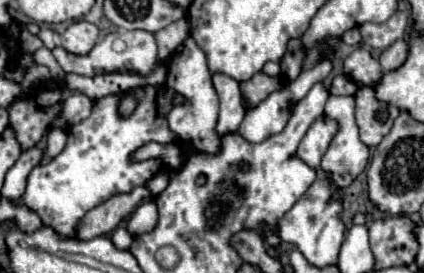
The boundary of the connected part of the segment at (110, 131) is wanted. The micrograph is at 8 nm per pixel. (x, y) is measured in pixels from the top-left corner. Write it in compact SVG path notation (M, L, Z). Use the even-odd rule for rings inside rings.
M142 85L96 99L90 117L66 129L68 141L62 153L56 155L48 165L34 167L28 177L28 187L22 195L22 203L38 211L44 225L54 227L60 235L74 237L74 229L86 211L108 201L112 195L130 193L134 187L148 183L156 173L164 169L160 157L134 161L132 153L152 141L160 145L176 143L180 137L170 131L166 117L176 105L184 103L186 97L166 85ZM126 95L134 97L136 109L128 117L122 117L118 103Z

